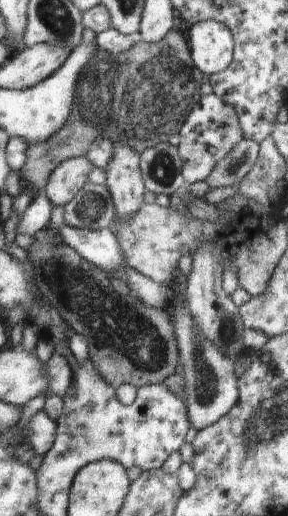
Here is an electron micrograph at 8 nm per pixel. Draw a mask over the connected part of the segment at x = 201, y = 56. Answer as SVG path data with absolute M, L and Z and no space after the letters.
M219 20L192 24L187 43L198 71L204 75L224 71L233 58L233 33Z

